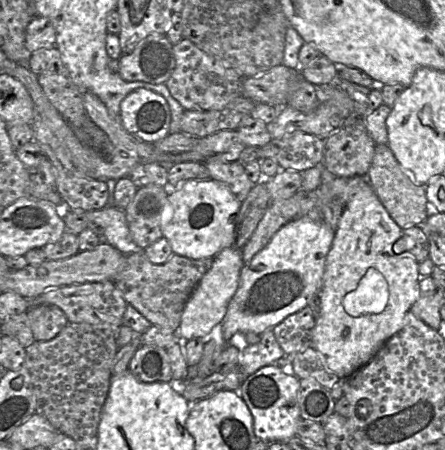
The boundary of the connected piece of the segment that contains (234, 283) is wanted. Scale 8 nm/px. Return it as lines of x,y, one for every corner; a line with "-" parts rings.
228,247
213,257
210,269
202,276
185,303
176,334
182,341
206,336
211,329
221,323
228,304
239,285
240,270
243,266
241,251

